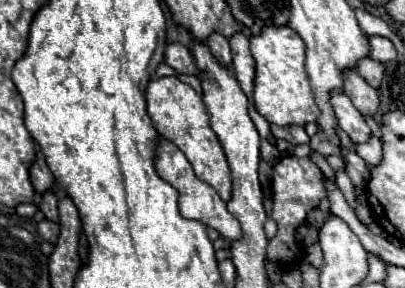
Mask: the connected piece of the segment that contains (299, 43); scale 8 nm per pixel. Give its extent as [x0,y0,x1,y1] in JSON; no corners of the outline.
[250,27,320,127]

